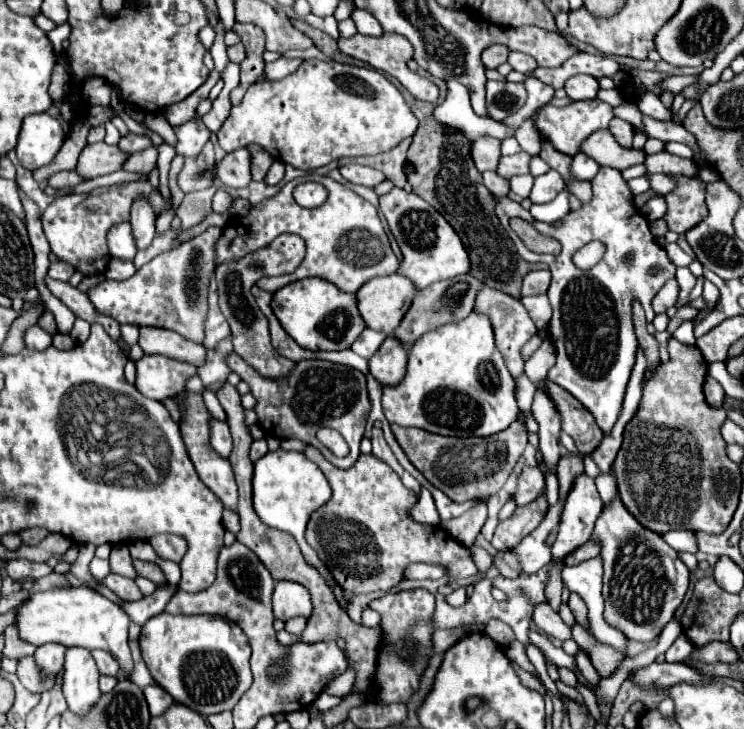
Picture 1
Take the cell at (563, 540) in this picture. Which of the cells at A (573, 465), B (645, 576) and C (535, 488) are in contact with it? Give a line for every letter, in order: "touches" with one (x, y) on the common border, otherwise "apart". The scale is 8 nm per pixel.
A: touches (572, 485)
B: touches (595, 521)
C: apart

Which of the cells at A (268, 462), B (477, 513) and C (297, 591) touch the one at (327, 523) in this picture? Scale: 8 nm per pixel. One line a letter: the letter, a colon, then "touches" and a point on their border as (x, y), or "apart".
A: touches (310, 517)
B: touches (453, 537)
C: apart

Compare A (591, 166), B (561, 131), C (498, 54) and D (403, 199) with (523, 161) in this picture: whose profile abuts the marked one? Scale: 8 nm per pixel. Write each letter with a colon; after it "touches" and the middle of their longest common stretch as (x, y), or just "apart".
A: apart
B: apart
C: apart
D: apart

